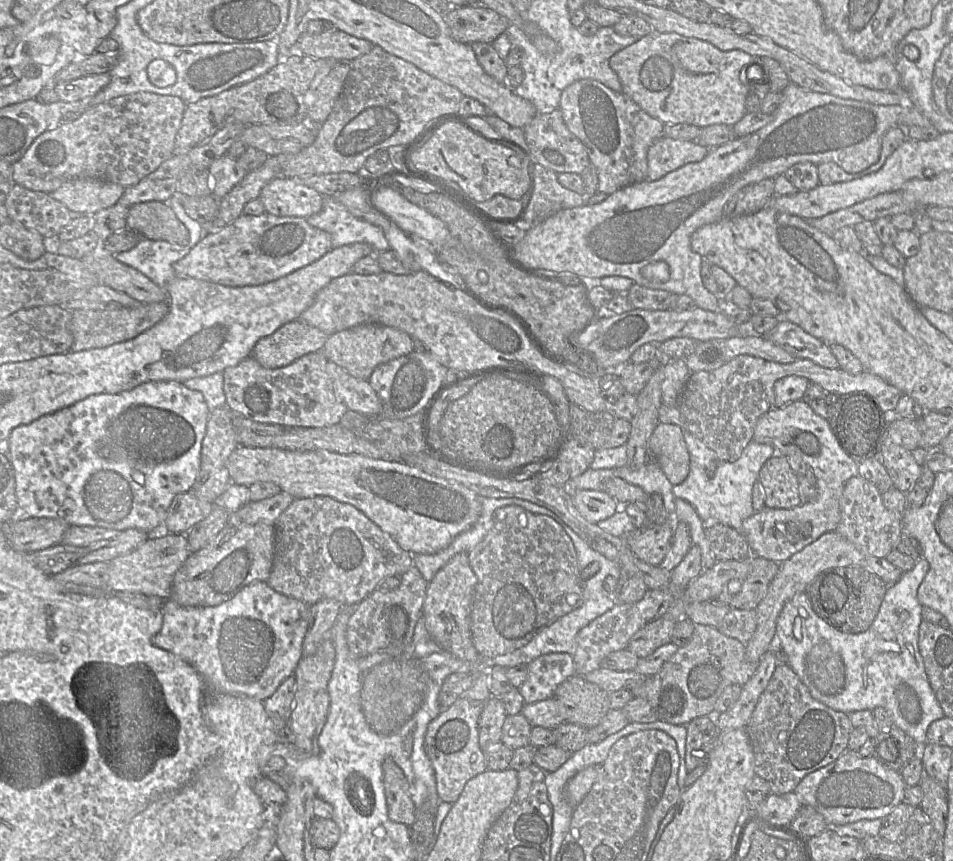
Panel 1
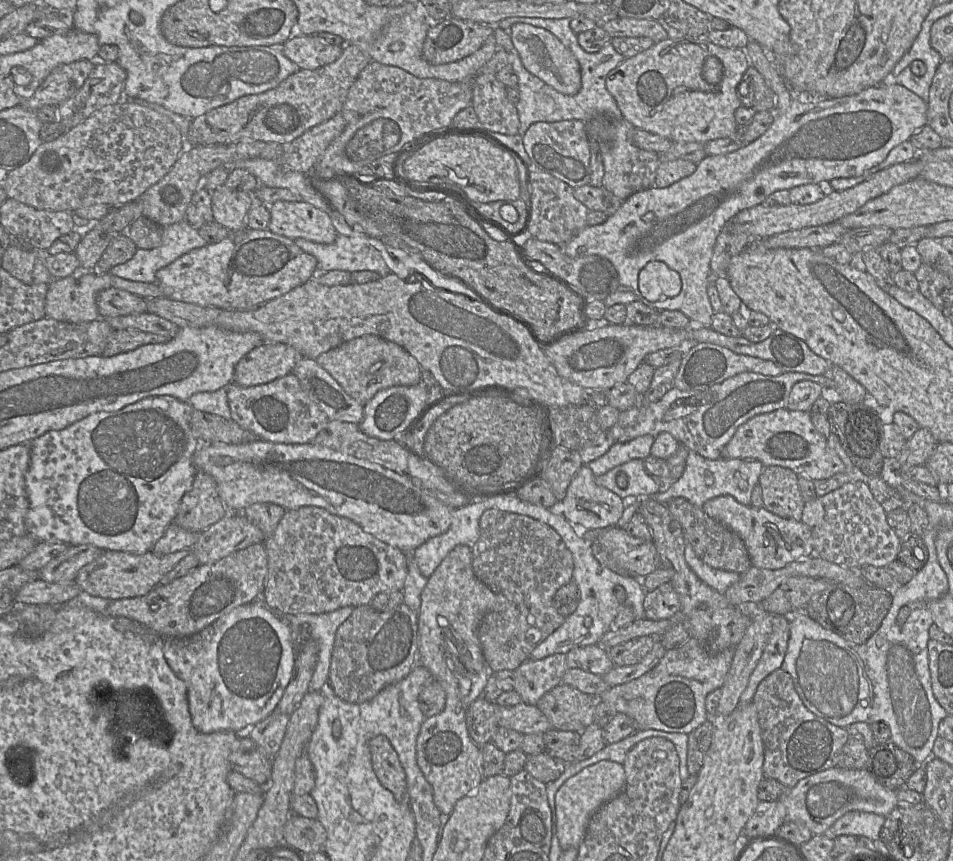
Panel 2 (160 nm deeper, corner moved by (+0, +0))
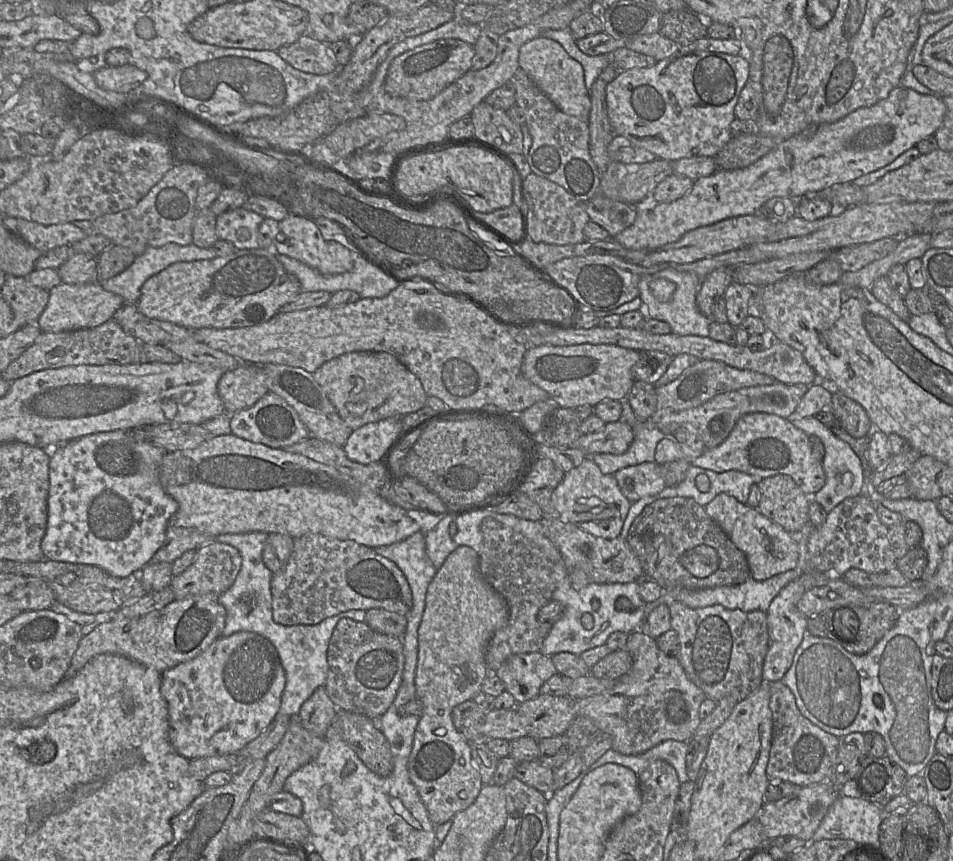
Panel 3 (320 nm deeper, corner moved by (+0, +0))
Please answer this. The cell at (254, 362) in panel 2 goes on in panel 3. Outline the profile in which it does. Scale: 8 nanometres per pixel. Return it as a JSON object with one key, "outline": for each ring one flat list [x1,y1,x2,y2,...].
{"outline":[[242,363,234,370,225,372,218,382,218,394,223,401,225,411,230,415,252,407,262,396,268,392,266,375,262,365]]}

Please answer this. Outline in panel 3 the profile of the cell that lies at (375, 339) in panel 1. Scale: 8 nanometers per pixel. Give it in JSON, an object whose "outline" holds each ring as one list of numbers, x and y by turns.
{"outline":[[350,352,333,358,313,376,340,417,354,431,368,423,403,417,424,408,427,394,420,379,387,352]]}

